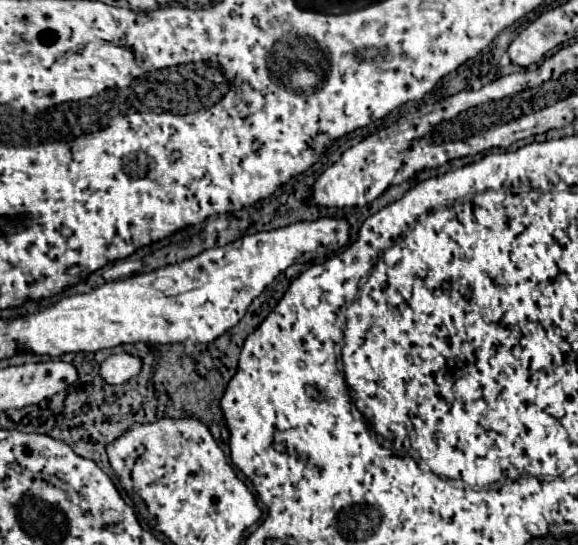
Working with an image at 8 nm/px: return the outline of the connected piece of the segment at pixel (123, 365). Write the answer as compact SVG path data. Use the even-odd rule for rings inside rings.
M118 353L118 355L110 355L102 363L100 375L104 377L104 381L108 381L112 385L120 385L120 383L126 383L128 379L136 377L140 367L142 367L142 361L138 357L132 357L128 353Z

